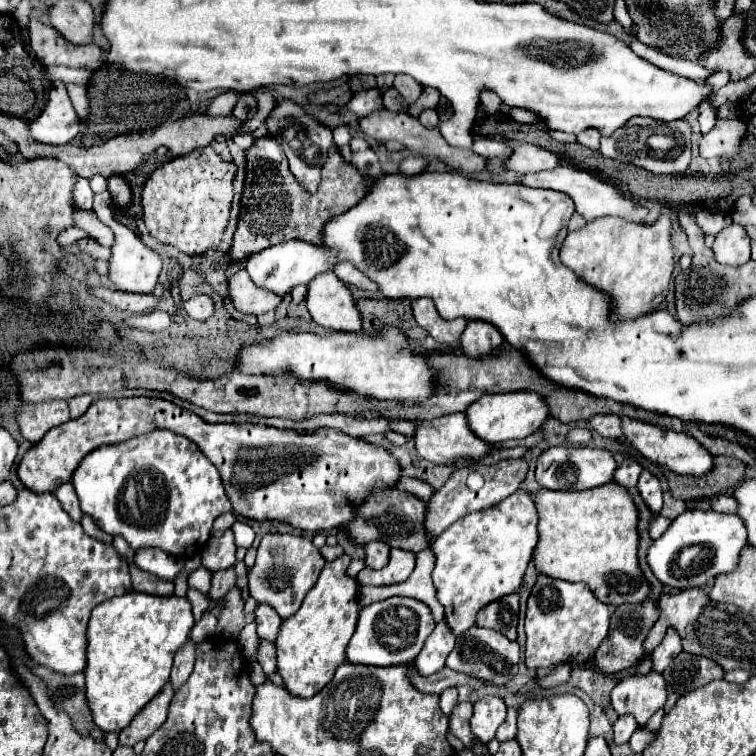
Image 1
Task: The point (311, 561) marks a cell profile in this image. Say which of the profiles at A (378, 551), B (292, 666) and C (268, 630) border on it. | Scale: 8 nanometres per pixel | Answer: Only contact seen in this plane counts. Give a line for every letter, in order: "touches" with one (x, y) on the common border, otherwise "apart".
A: apart
B: touches (306, 592)
C: touches (273, 609)

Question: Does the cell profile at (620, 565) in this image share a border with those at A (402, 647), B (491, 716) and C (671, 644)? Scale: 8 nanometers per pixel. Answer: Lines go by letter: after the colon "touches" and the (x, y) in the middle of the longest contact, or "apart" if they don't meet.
A: apart
B: apart
C: apart

